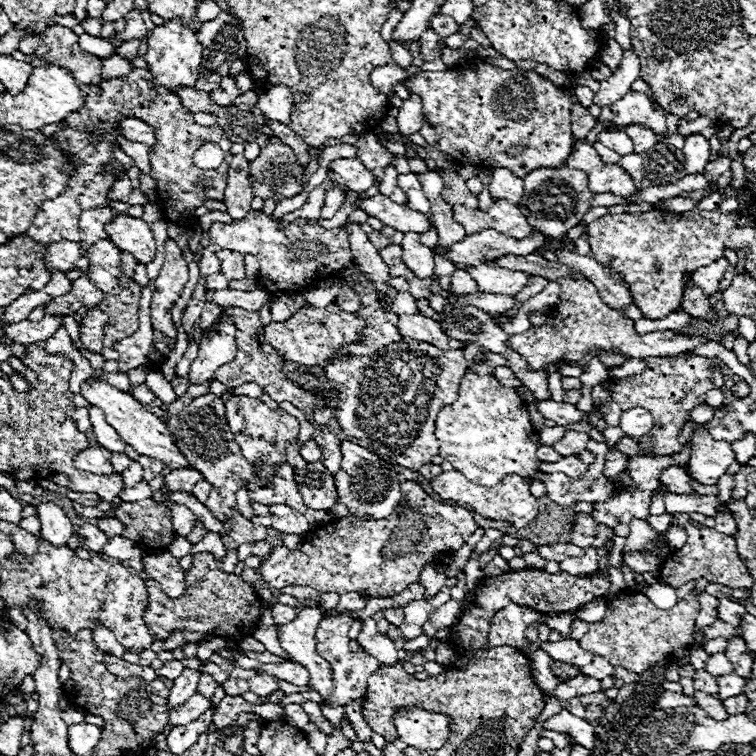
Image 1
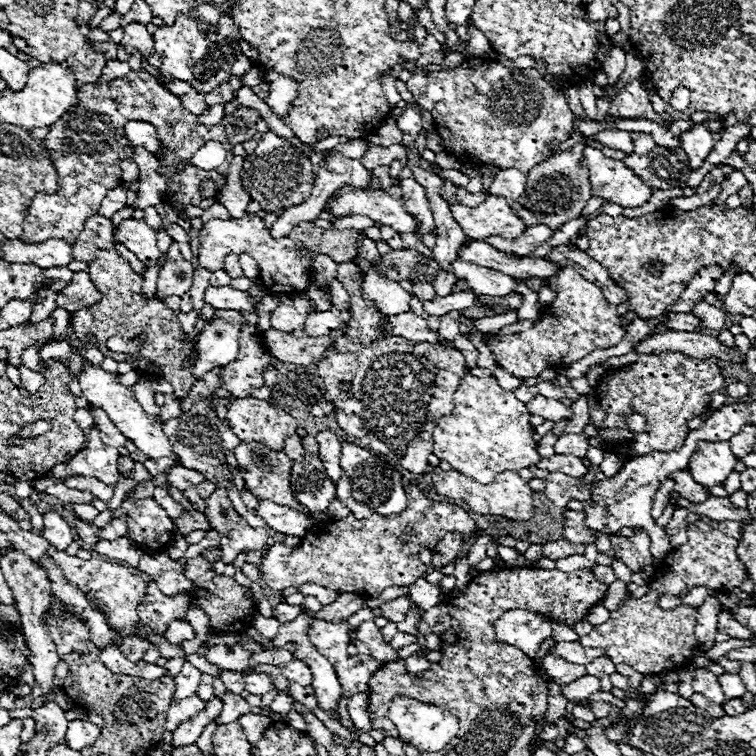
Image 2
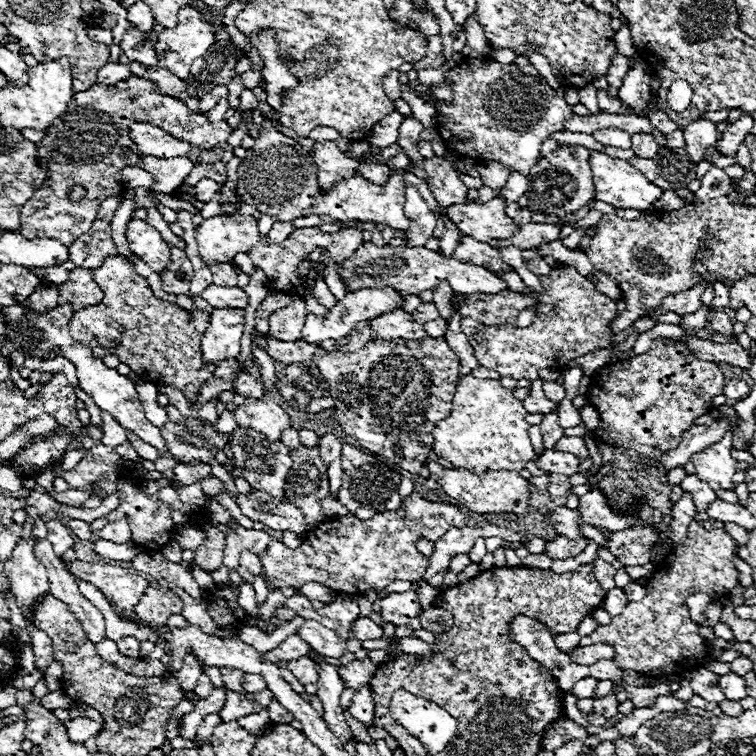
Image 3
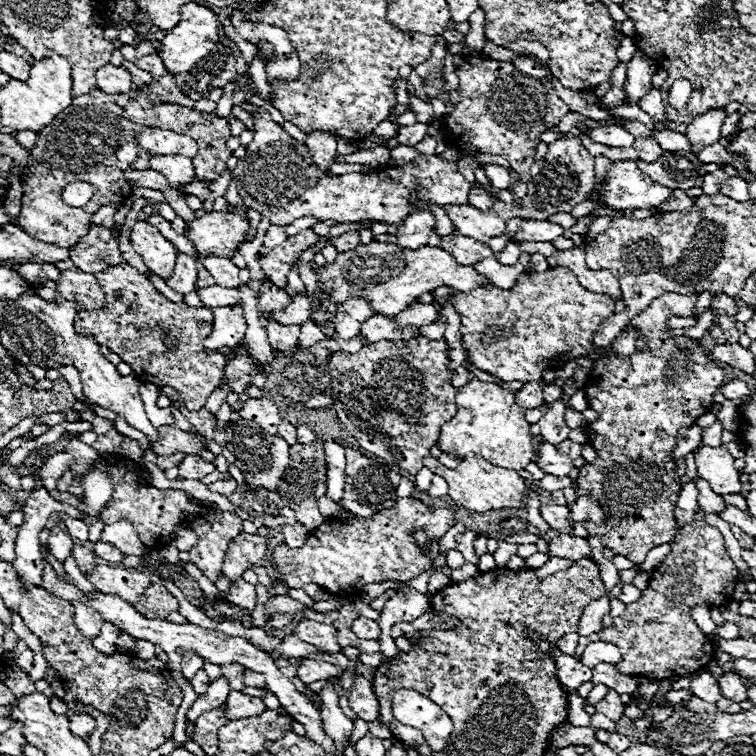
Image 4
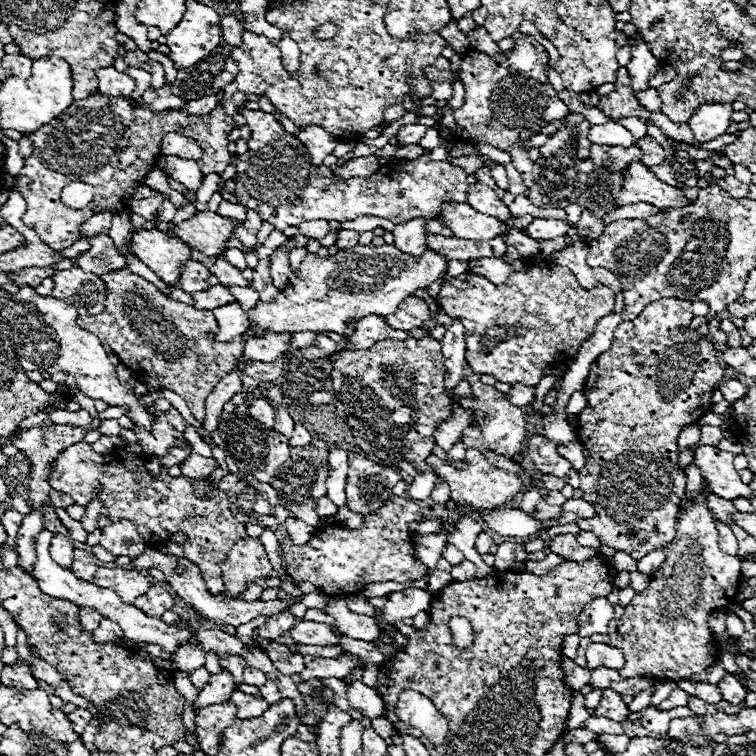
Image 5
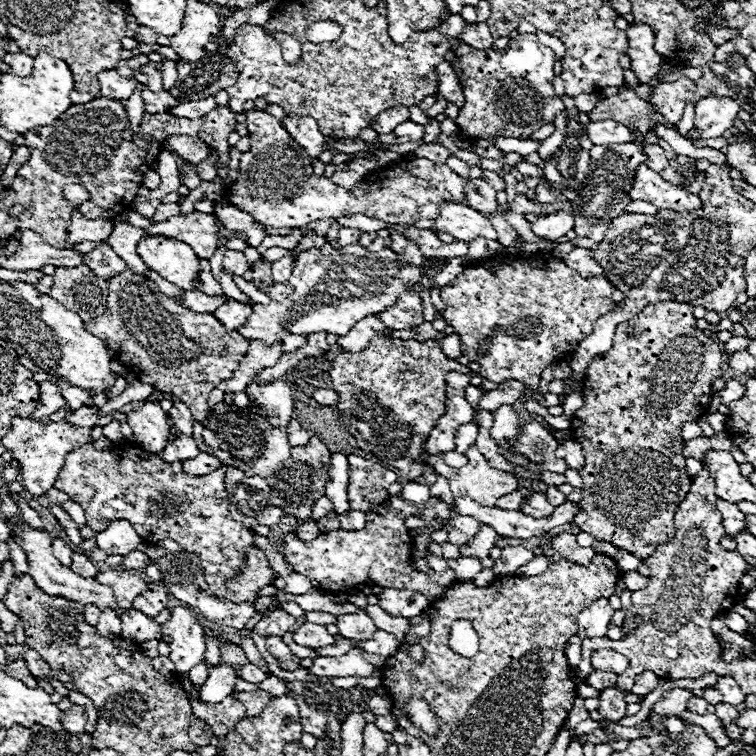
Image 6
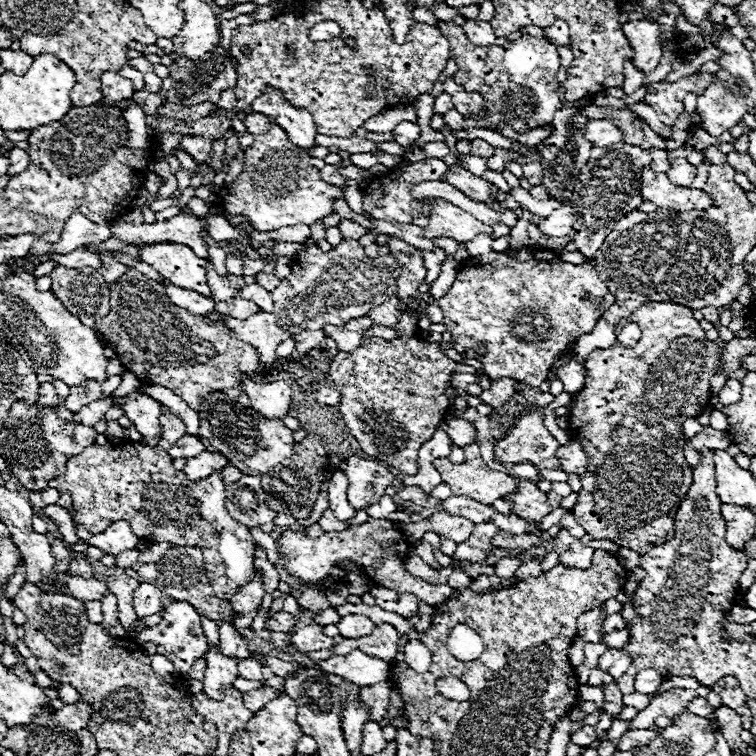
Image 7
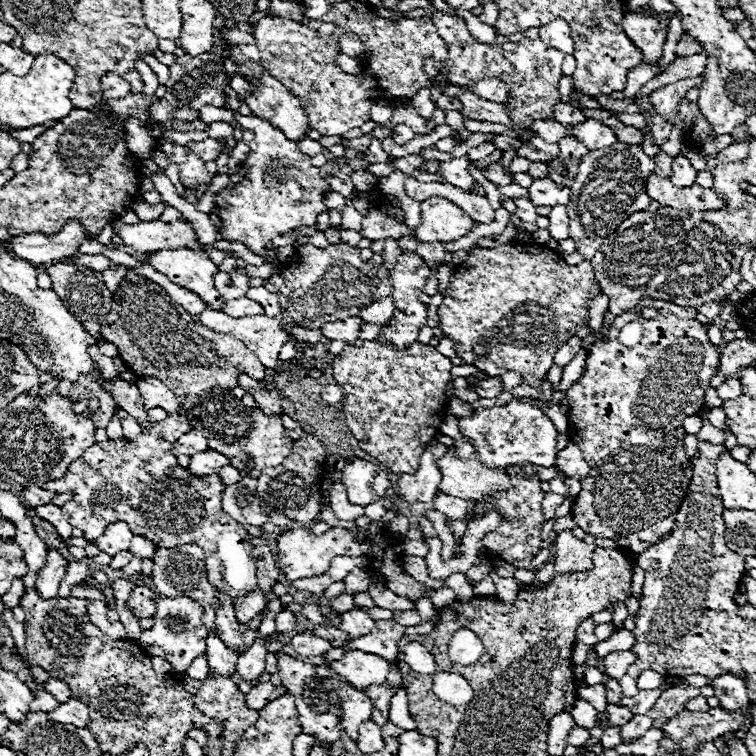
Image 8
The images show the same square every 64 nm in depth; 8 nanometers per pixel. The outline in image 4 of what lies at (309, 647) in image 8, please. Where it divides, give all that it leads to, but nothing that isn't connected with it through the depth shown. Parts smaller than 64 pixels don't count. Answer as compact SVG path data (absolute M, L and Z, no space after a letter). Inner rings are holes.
M302 620L292 628L292 634L298 636L302 642L316 646L322 652L328 652L328 654L342 652L336 638L336 630L330 624L322 624L316 620Z

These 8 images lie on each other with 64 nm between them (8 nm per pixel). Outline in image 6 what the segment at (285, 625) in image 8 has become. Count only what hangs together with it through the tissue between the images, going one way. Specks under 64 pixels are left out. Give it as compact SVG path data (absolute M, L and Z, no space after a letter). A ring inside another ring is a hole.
M278 608L270 612L268 616L264 616L254 626L254 632L258 632L260 636L284 636L286 632L292 632L294 628L296 628L296 618L284 612L282 608Z

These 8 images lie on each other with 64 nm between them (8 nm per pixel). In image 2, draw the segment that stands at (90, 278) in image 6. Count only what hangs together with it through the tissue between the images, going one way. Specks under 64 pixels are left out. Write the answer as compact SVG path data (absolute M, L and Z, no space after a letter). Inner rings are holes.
M80 270L80 272L74 272L68 286L62 292L58 292L56 306L66 308L68 312L76 312L80 308L86 308L86 306L100 302L100 298L102 298L102 294L98 292L94 282L90 280L88 272Z

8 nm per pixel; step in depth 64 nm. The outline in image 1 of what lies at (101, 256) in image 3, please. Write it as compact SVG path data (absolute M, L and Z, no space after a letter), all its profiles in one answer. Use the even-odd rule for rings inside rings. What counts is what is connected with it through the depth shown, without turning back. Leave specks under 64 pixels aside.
M98 208L98 210L86 210L80 216L80 244L82 244L82 254L88 254L90 246L94 242L100 240L108 240L106 234L106 224L110 222L110 218L114 216L114 212L110 208Z

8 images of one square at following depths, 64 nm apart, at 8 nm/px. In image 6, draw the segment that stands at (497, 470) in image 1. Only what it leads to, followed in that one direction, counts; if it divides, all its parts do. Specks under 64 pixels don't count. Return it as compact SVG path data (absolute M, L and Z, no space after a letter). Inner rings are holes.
M500 406L492 414L494 414L494 426L490 428L490 436L498 444L514 440L518 436L518 426L520 426L520 420L518 420L514 408L512 406Z

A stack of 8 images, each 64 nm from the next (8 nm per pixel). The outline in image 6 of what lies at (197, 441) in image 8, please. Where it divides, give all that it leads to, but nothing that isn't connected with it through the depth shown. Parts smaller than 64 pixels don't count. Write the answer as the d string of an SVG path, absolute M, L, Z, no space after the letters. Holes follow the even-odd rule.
M180 436L174 442L170 442L164 450L164 460L166 462L176 462L176 460L186 460L186 458L194 458L194 454L198 454L200 448L198 444L190 438L190 436Z

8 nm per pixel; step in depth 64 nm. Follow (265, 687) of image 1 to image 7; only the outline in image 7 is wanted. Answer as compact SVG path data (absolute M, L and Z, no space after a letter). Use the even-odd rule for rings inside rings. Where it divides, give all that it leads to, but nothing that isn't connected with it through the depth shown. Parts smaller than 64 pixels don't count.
M250 654L244 660L238 660L238 674L246 680L262 680L262 664L256 654Z

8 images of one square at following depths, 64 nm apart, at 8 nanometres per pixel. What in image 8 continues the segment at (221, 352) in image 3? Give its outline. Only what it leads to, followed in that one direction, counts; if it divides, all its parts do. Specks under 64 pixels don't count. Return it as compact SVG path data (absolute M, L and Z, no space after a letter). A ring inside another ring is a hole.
M236 298L236 300L228 300L224 306L224 312L234 316L234 318L242 318L242 316L254 316L254 314L264 314L264 308L250 300L250 298Z

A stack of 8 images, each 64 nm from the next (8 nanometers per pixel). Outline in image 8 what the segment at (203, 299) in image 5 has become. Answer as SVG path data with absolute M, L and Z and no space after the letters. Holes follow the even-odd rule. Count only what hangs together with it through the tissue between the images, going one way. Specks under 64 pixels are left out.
M142 262L142 266L138 266L138 268L132 268L136 274L142 274L144 278L150 278L152 282L156 282L158 286L162 286L164 290L166 290L166 294L178 304L178 306L182 306L188 314L200 314L204 308L208 308L200 298L198 298L198 294L194 294L194 292L190 292L190 290L186 290L186 288L182 288L182 286L178 286L178 284L174 284L174 282L170 282L162 272L158 272L158 270L154 270L148 262Z

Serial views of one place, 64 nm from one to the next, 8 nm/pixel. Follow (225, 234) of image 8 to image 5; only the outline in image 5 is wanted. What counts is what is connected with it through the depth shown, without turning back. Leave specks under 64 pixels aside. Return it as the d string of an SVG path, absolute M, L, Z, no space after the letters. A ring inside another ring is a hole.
M240 108L240 114L252 130L252 138L244 154L244 182L234 182L234 194L242 206L258 212L262 222L270 222L278 230L308 220L344 222L356 216L378 216L398 224L410 218L438 218L444 202L466 202L466 174L448 162L434 162L428 156L390 162L368 178L340 184L316 172L306 146L288 134L272 114L248 108Z

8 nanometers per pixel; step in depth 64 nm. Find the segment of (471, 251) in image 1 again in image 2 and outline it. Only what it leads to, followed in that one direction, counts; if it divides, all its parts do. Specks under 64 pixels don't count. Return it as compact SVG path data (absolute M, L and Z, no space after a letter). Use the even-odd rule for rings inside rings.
M536 224L536 226L528 226L528 230L524 234L520 234L518 238L510 240L510 238L500 238L500 236L490 236L490 238L486 238L486 242L500 252L514 252L514 254L526 256L534 248L538 248L540 244L550 240L552 234L554 234L554 230L550 230L548 226Z

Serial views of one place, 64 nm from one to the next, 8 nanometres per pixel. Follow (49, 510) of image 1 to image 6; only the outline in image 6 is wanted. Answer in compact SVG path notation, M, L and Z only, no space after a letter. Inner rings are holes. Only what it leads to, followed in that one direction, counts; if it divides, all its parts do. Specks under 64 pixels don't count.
M54 538L52 540L52 554L60 560L62 566L70 566L72 564L72 548L62 538Z

